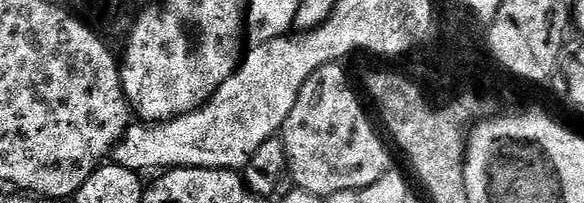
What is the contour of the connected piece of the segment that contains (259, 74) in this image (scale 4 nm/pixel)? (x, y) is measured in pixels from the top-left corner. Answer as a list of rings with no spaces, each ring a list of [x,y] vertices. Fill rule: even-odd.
[[[308,32],[295,36],[273,36],[263,40],[264,43],[252,51],[250,49],[236,73],[202,108],[172,117],[168,121],[136,121],[129,124],[124,136],[120,138],[112,152],[113,162],[139,173],[146,173],[148,169],[162,171],[169,168],[245,170],[261,145],[283,128],[289,115],[292,114],[301,87],[319,70],[316,66],[316,57],[320,57],[320,53],[316,53],[316,45],[308,41]]]

